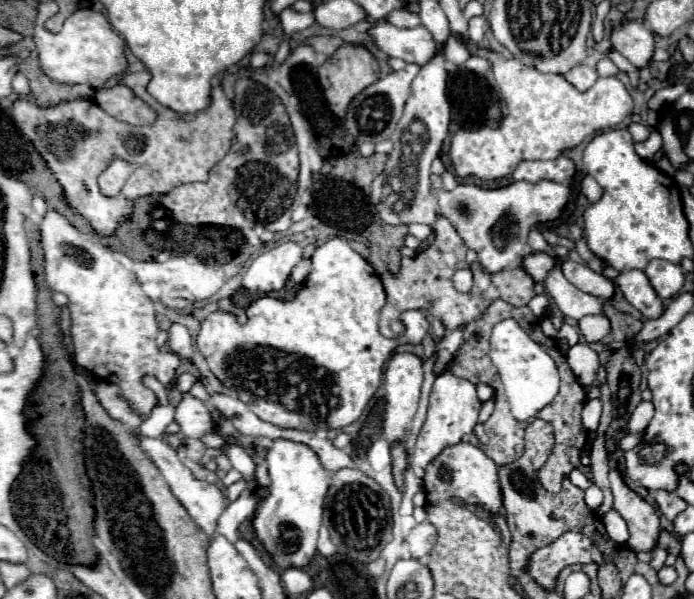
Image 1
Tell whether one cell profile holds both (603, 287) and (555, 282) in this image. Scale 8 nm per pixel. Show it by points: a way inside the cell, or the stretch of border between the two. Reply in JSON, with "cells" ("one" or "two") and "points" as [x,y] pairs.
{"cells":"two","points":[[561,262],[564,276],[578,290],[582,290],[582,292],[591,294],[593,297],[603,301]]}

